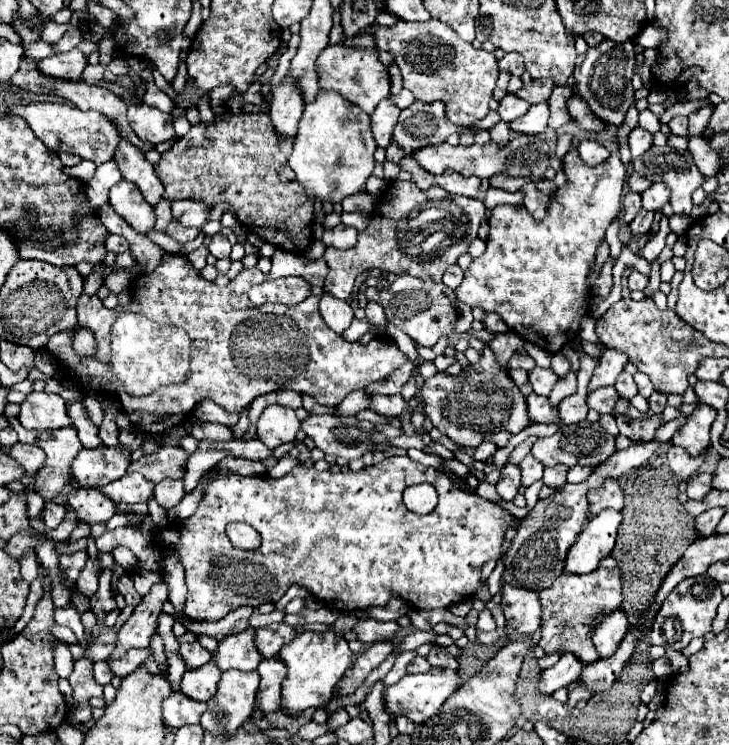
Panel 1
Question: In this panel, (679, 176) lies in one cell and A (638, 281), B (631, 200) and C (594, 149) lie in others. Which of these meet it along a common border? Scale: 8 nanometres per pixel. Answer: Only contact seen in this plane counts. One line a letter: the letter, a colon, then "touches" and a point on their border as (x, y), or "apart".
A: apart
B: apart
C: apart

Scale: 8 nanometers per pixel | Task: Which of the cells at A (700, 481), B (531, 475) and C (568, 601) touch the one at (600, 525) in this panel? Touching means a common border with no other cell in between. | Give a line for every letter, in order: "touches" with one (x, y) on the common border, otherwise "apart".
A: apart
B: apart
C: touches (581, 573)

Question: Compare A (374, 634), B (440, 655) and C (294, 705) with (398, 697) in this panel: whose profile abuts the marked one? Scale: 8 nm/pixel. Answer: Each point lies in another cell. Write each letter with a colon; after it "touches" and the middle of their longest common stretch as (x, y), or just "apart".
A: apart
B: touches (445, 668)
C: apart

